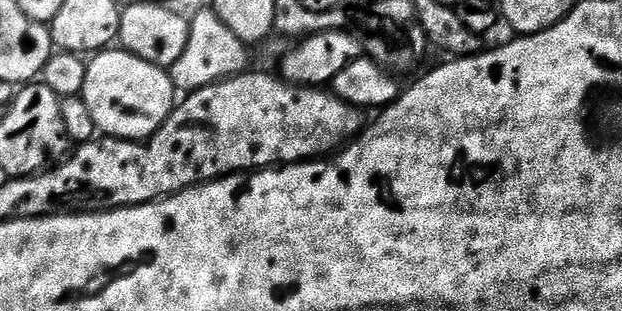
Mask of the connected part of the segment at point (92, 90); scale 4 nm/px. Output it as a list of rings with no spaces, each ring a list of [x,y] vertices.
[[[104,50],[90,57],[82,90],[96,129],[118,140],[147,140],[171,117],[177,89],[164,69],[122,50]]]

